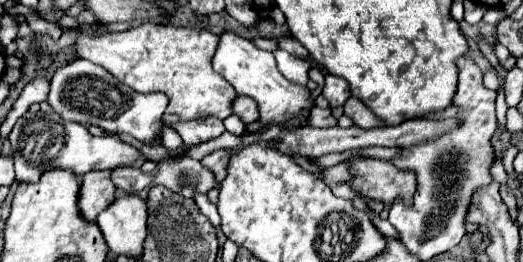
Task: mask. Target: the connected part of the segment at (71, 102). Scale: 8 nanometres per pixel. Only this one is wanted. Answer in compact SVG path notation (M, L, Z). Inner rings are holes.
M76 58L66 66L58 68L50 78L50 94L48 102L56 114L64 120L86 124L86 126L100 126L108 132L128 134L142 142L144 146L152 146L160 138L162 128L162 114L168 106L168 98L162 92L140 94L126 84L118 82L110 72L102 66L92 64L90 60Z

